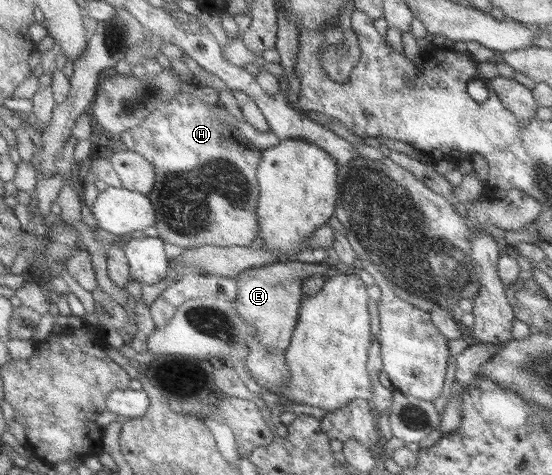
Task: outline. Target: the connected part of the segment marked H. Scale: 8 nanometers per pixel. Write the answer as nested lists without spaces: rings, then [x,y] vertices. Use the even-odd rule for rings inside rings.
[[[179,92],[177,96],[173,96],[171,102],[167,102],[159,106],[159,108],[156,108],[145,119],[145,122],[143,122],[141,126],[121,135],[122,140],[129,151],[141,154],[144,158],[147,158],[156,169],[157,183],[150,197],[152,198],[153,205],[156,206],[157,217],[159,217],[156,225],[159,237],[184,249],[194,249],[205,245],[216,247],[248,247],[260,234],[260,222],[259,218],[256,216],[259,204],[259,178],[256,177],[256,173],[259,171],[263,151],[257,148],[251,150],[247,144],[241,144],[241,140],[237,138],[241,134],[239,134],[238,130],[233,125],[227,124],[227,121],[223,120],[215,112],[213,106],[213,104],[201,100],[199,97],[195,96],[195,94]]]

